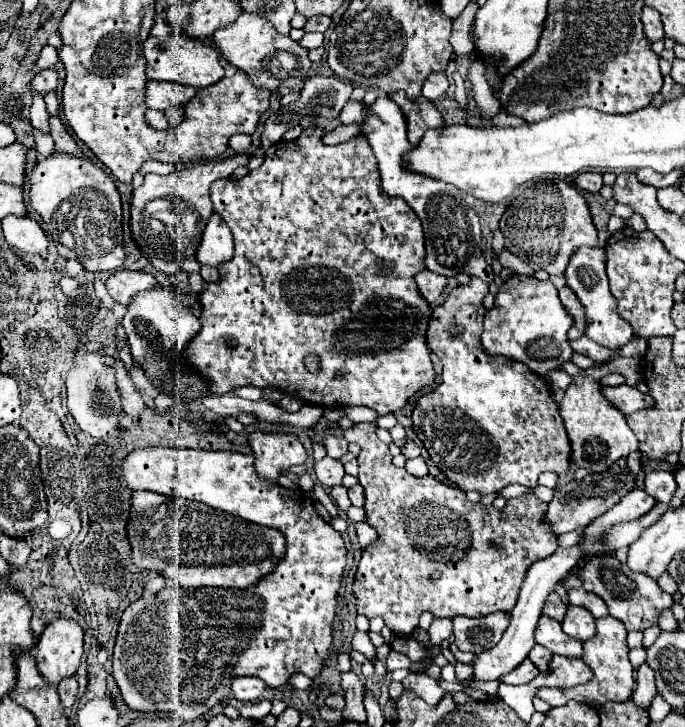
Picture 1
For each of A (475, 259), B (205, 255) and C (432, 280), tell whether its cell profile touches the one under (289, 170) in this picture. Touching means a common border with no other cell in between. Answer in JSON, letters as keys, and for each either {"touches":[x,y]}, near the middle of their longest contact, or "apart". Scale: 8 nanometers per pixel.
{"A":{"touches":[397,196]},"B":{"touches":[231,233]},"C":{"touches":[418,287]}}

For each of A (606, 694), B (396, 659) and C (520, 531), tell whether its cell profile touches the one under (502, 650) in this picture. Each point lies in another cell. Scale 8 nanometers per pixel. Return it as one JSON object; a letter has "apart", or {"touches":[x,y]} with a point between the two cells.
{"A":"apart","B":"apart","C":{"touches":[526,575]}}

